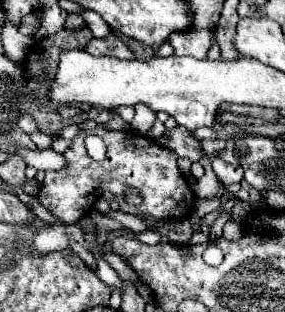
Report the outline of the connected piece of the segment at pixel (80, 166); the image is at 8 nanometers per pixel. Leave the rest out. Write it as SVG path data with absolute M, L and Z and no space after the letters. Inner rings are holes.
M79 131L71 147L63 153L67 165L59 171L45 173L41 193L37 195L39 203L55 217L59 217L65 223L77 223L81 217L85 217L91 211L93 203L101 197L103 191L111 191L115 195L115 201L119 203L119 211L137 217L149 215L157 221L167 221L167 219L179 221L181 217L185 219L193 215L195 197L177 167L177 155L173 155L173 151L159 147L155 141L139 133L103 131L101 139L107 145L107 155L103 161L93 161L85 149L83 139L85 139L85 131ZM127 187L135 187L143 195L145 201L141 209L131 207L123 201L123 193Z

